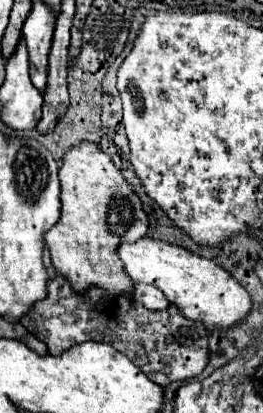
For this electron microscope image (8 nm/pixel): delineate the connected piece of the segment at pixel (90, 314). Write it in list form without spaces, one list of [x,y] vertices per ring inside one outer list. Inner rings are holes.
[[[56,275],[48,281],[48,295],[36,301],[20,323],[36,339],[46,343],[50,355],[60,355],[82,341],[110,343],[162,387],[172,381],[186,381],[200,375],[208,363],[208,329],[204,323],[182,317],[172,305],[166,311],[150,311],[128,295],[108,299],[106,291],[100,287],[78,293],[64,275]]]

